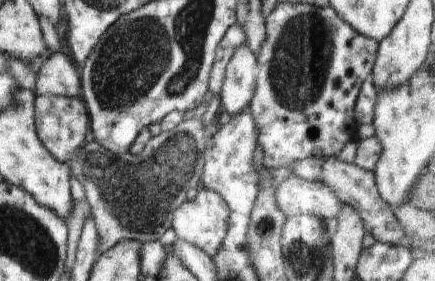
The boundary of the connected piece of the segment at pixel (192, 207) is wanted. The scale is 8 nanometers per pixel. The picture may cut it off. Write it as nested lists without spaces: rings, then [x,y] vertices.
[[[200,187],[197,192],[197,196],[191,200],[191,202],[185,200],[177,210],[173,218],[171,218],[171,228],[177,235],[178,239],[189,242],[193,246],[198,246],[208,254],[210,257],[215,256],[230,224],[229,207],[222,196],[219,196],[218,192],[214,190],[205,189]]]

